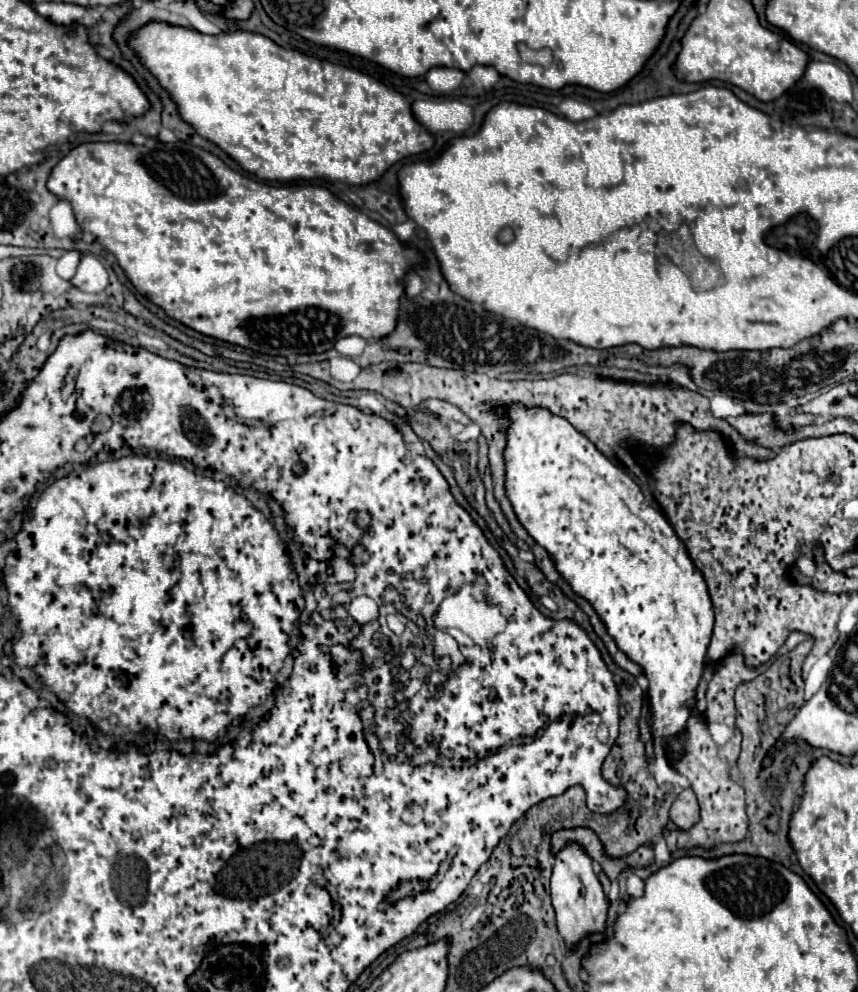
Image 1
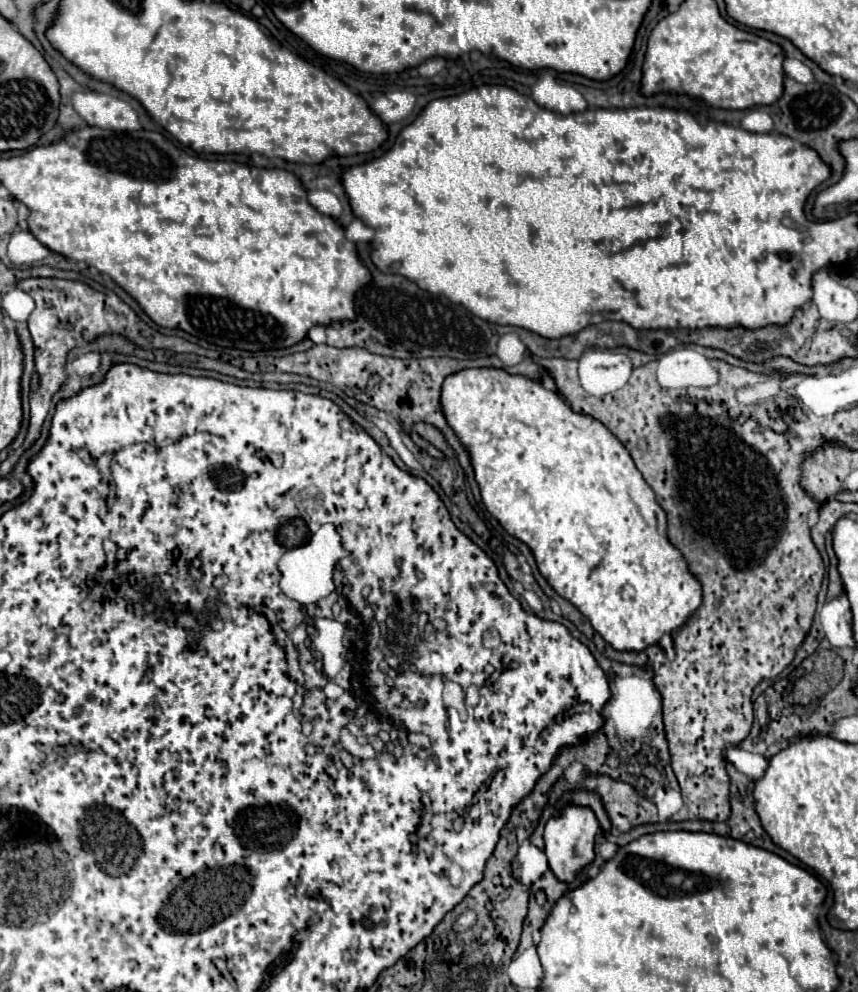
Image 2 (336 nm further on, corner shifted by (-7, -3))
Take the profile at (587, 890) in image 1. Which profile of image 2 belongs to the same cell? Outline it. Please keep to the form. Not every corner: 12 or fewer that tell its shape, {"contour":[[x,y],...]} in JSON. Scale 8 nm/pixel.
{"contour":[[567,805],[545,825],[545,855],[561,881],[595,859],[599,821]]}

